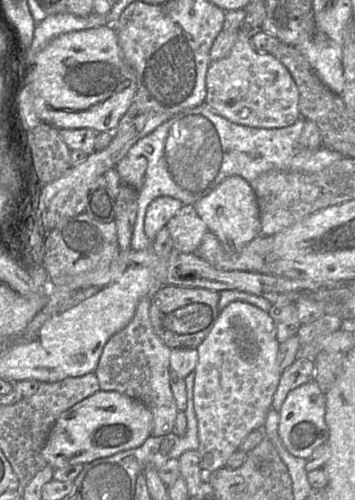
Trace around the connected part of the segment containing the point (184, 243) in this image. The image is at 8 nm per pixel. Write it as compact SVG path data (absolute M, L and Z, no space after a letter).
M184 205L168 222L174 252L196 253L208 231L193 205Z

